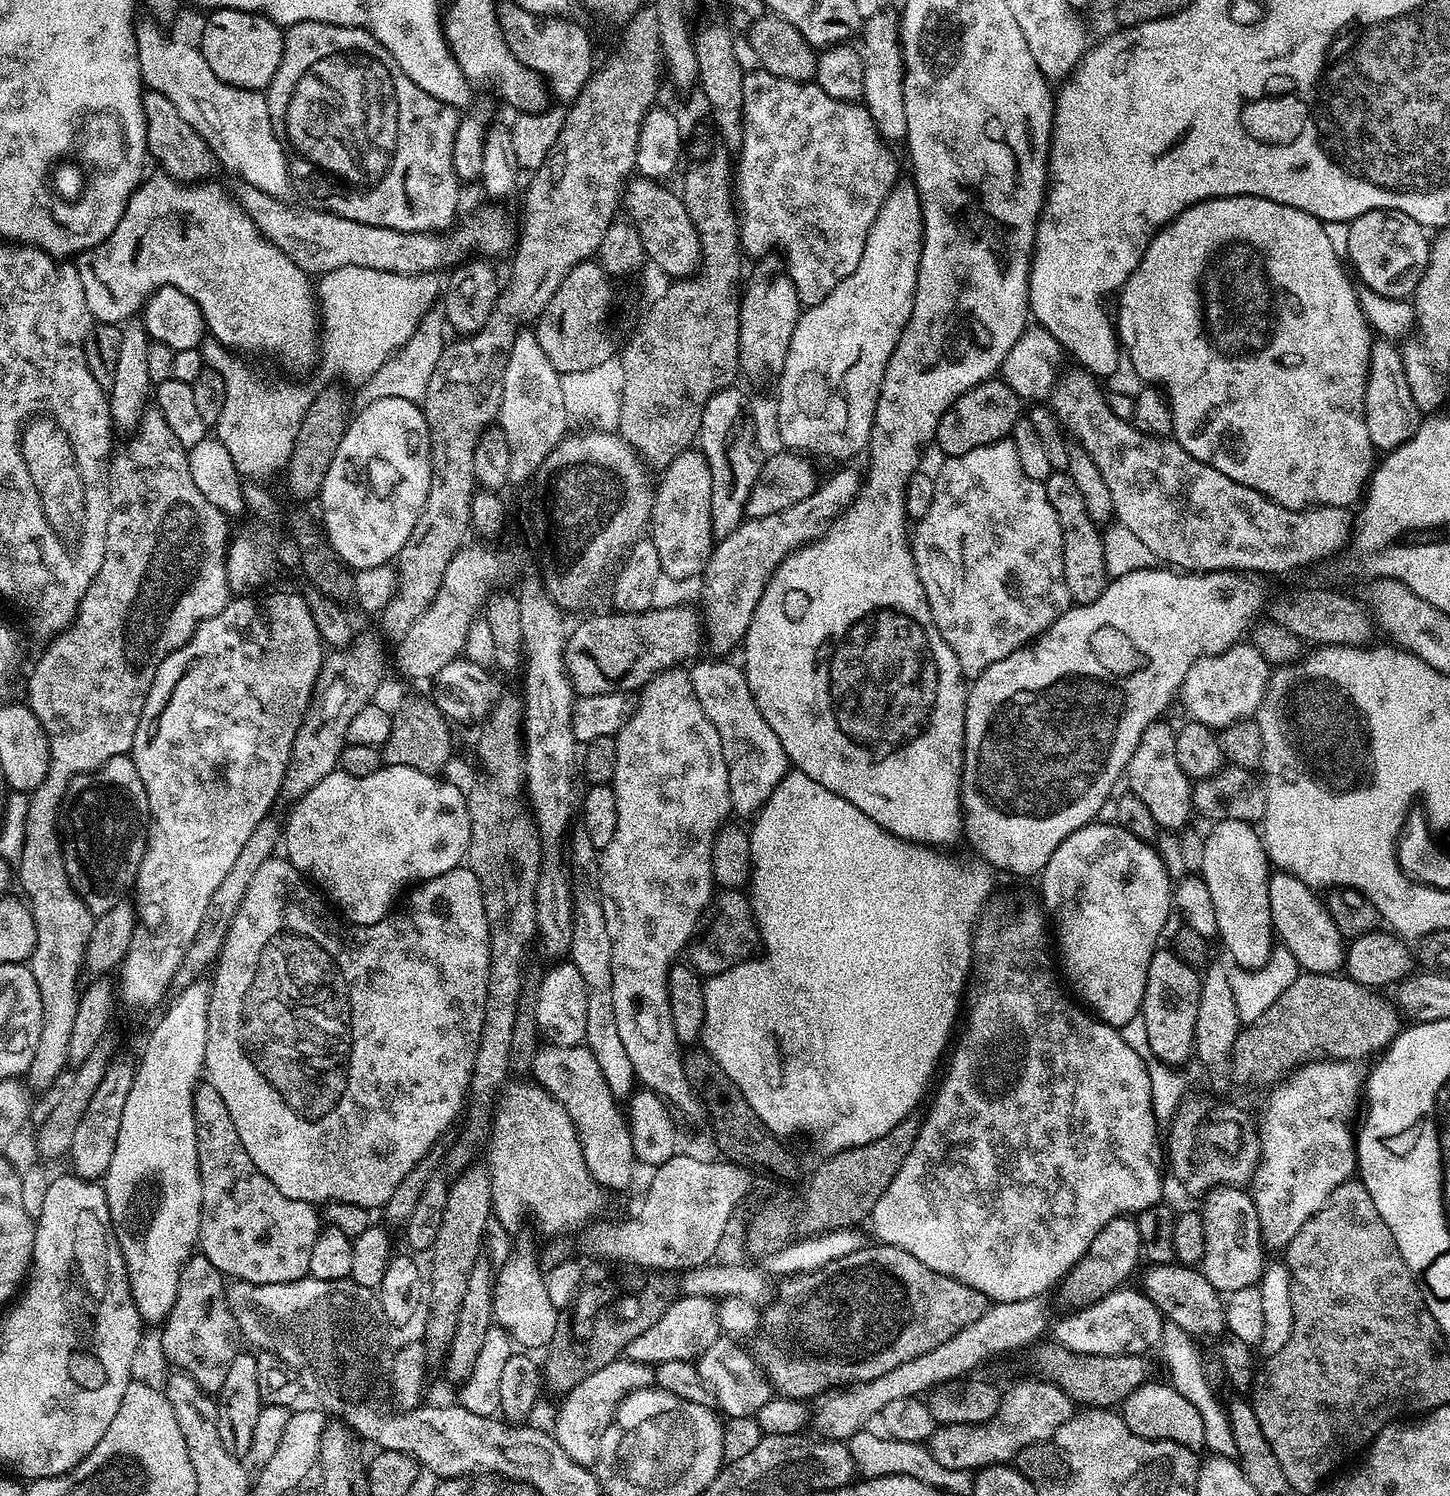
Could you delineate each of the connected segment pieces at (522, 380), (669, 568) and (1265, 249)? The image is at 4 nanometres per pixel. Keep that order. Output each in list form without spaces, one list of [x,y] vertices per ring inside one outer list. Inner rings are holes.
[[[536,354],[533,360],[528,360],[525,364],[520,358],[506,362],[498,424],[504,429],[506,443],[509,444],[508,481],[513,485],[524,481],[527,483],[544,459],[552,453],[552,449],[566,435],[566,429],[556,424],[555,416],[555,412],[558,412],[556,403],[560,399],[560,375],[550,364],[550,359],[540,354]]]
[[[699,450],[679,452],[659,473],[654,488],[650,539],[658,549],[658,559],[667,579],[699,577],[714,547],[710,522],[710,466]]]
[[[1220,196],[1216,200],[1204,200],[1190,206],[1160,229],[1118,296],[1121,306],[1132,315],[1130,363],[1141,381],[1164,384],[1168,391],[1166,403],[1172,411],[1172,436],[1176,443],[1181,444],[1194,458],[1214,466],[1214,470],[1222,470],[1226,478],[1234,478],[1234,482],[1242,482],[1242,486],[1250,486],[1287,508],[1348,508],[1352,503],[1355,505],[1363,497],[1374,467],[1374,449],[1370,442],[1370,430],[1366,430],[1364,413],[1374,333],[1368,327],[1364,311],[1360,309],[1357,289],[1352,289],[1353,277],[1344,273],[1345,261],[1342,256],[1340,261],[1327,231],[1329,229],[1324,221],[1294,206],[1279,204],[1261,196]]]

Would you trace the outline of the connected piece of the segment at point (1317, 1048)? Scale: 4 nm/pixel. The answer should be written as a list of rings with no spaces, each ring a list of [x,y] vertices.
[[[1299,973],[1292,985],[1280,994],[1260,1018],[1241,1029],[1233,1044],[1228,1067],[1231,1079],[1234,1078],[1240,1084],[1266,1088],[1279,1083],[1283,1076],[1297,1066],[1309,1063],[1316,1057],[1358,1062],[1372,1053],[1375,1055],[1382,1052],[1402,1030],[1402,1017],[1398,1007],[1389,997],[1386,999],[1382,996],[1384,995],[1379,991],[1364,987],[1342,974]]]

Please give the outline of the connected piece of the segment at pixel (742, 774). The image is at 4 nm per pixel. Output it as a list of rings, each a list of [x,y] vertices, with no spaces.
[[[720,658],[707,659],[691,665],[694,694],[698,694],[698,702],[702,702],[706,718],[714,722],[718,738],[722,738],[722,754],[728,767],[733,813],[737,817],[752,818],[764,807],[770,794],[774,794],[778,782],[782,782],[790,770],[788,755],[786,750],[782,750],[778,734],[770,730],[770,722],[762,718],[762,710],[758,710],[754,694],[750,694],[743,667],[739,663],[723,664],[726,662]]]

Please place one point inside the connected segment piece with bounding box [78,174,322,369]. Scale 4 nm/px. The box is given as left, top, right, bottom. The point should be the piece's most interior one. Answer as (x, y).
(192, 236)

